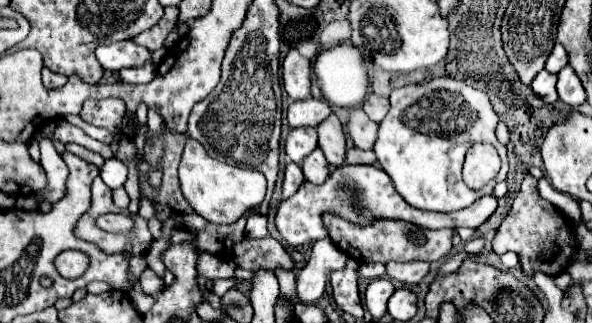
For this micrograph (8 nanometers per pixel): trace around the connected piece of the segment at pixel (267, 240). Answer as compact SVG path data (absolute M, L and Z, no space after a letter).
M246 237L244 241L234 245L234 257L236 257L236 265L242 269L250 269L250 271L258 271L258 269L266 269L266 271L276 271L278 267L282 269L290 269L294 271L294 261L288 255L288 251L280 245L278 239L274 237L264 237L264 239L250 239Z

